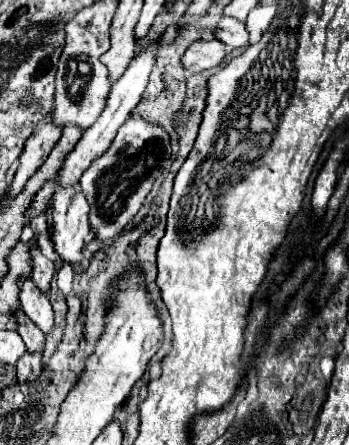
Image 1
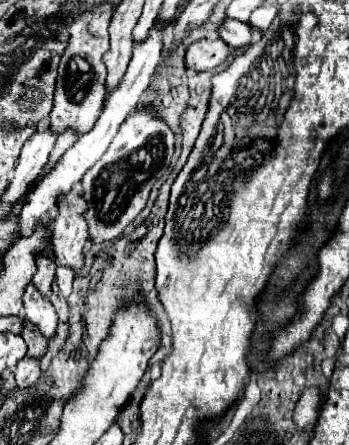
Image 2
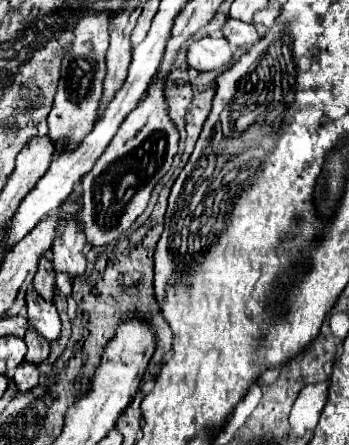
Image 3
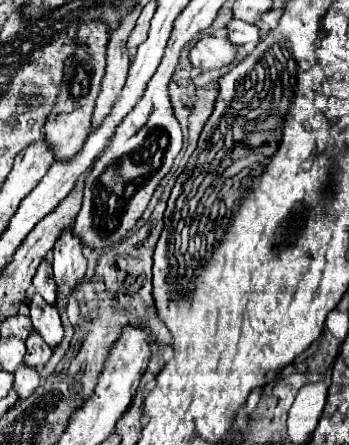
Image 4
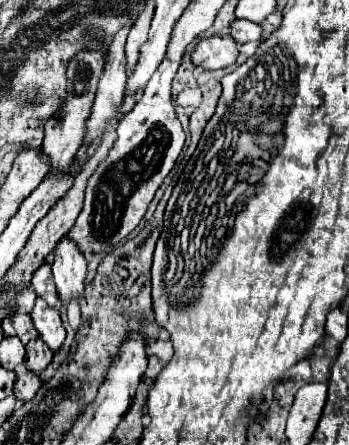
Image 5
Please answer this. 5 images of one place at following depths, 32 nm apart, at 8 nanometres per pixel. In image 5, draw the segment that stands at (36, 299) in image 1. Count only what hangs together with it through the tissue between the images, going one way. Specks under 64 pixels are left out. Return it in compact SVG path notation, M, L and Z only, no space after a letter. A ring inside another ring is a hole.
M38 298L30 316L34 320L36 330L40 332L40 338L48 344L48 348L52 348L52 352L58 352L66 338L66 330L62 326L60 312L56 308L50 308L48 304L44 304L44 300Z

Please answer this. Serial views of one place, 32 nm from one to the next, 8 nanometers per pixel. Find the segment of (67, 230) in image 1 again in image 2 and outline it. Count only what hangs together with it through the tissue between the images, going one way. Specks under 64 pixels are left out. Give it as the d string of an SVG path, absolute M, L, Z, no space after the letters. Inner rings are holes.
M68 192L60 202L60 212L52 224L52 250L56 266L72 268L80 272L84 268L84 244L88 240L86 220L84 220L84 198L82 192Z

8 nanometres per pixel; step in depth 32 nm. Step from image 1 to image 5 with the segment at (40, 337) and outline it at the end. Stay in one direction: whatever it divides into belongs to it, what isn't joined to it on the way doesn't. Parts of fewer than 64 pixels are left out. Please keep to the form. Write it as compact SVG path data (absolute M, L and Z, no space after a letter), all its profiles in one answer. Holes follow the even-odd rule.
M38 338L38 340L30 340L30 344L26 346L26 358L24 358L24 368L28 372L36 372L42 374L48 364L52 362L54 354L50 352L50 348Z

